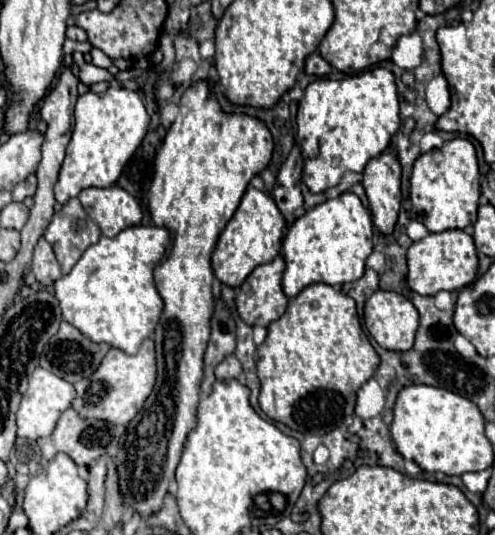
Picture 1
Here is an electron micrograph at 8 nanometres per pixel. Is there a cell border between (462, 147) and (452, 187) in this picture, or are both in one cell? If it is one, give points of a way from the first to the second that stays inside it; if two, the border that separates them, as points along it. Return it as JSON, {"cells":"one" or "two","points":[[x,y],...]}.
{"cells":"one","points":[[446,152],[456,178]]}

